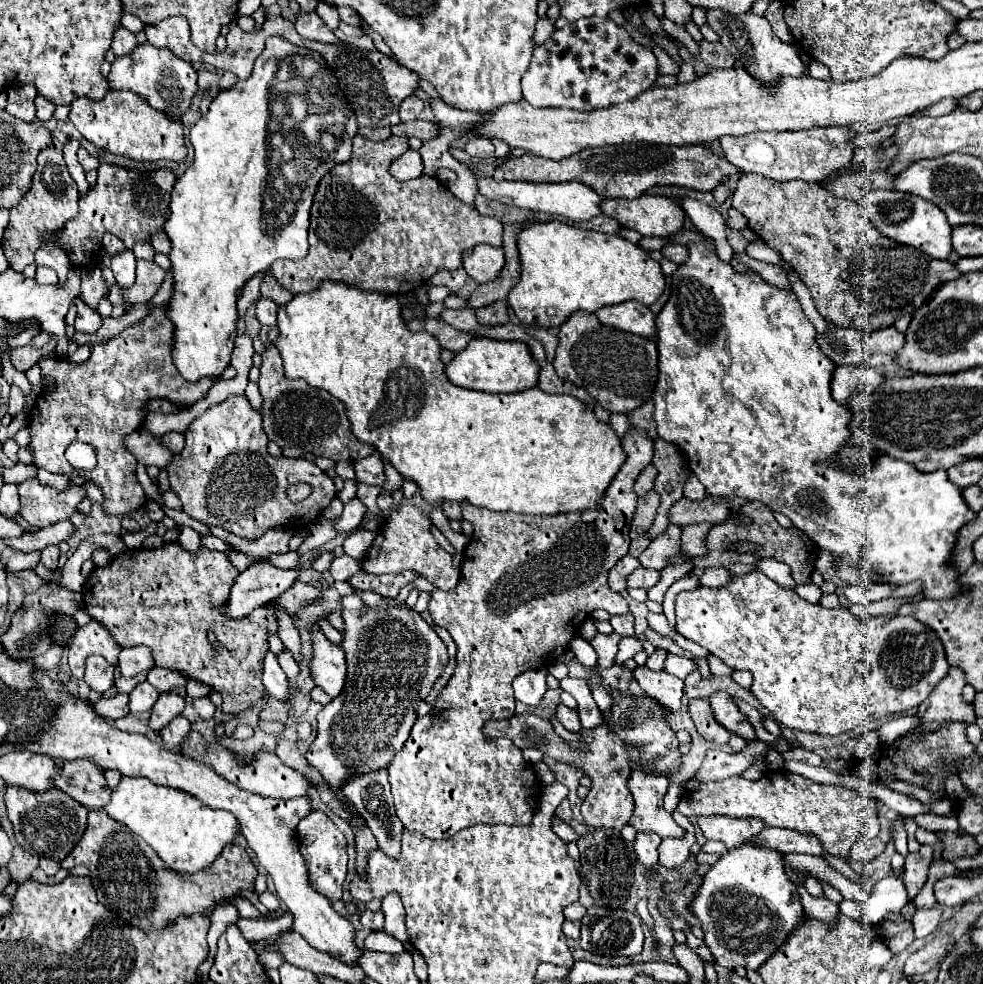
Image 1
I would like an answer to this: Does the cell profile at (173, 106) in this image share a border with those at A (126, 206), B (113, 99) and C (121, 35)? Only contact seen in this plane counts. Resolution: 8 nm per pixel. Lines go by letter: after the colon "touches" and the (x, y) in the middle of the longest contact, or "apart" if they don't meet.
A: apart
B: touches (146, 101)
C: touches (127, 53)

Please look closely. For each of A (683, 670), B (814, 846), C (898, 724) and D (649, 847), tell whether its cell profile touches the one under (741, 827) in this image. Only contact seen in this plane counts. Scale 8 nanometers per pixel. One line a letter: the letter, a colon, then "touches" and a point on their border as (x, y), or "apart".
A: apart
B: touches (756, 833)
C: apart
D: apart

